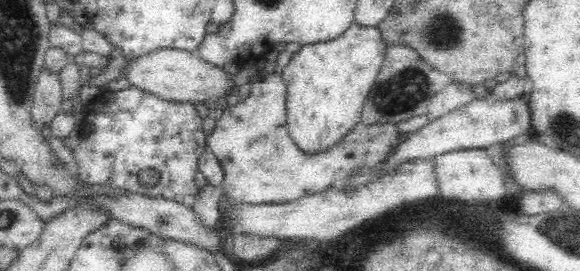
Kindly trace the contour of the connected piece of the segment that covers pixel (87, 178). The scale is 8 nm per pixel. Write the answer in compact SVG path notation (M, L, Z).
M129 86L125 90L111 90L109 92L109 98L103 98L99 100L97 104L97 110L89 112L87 118L83 118L81 124L81 130L87 130L87 136L83 136L85 140L89 140L89 148L74 148L75 161L79 164L78 179L80 182L89 184L111 184L112 186L129 189L132 193L139 193L140 195L150 197L165 197L184 206L193 207L195 197L197 195L197 186L195 184L196 172L198 169L198 163L201 156L206 152L206 135L203 131L203 117L199 116L197 110L195 110L194 103L190 102L173 102L169 99L159 98L159 96L141 89L137 86Z

